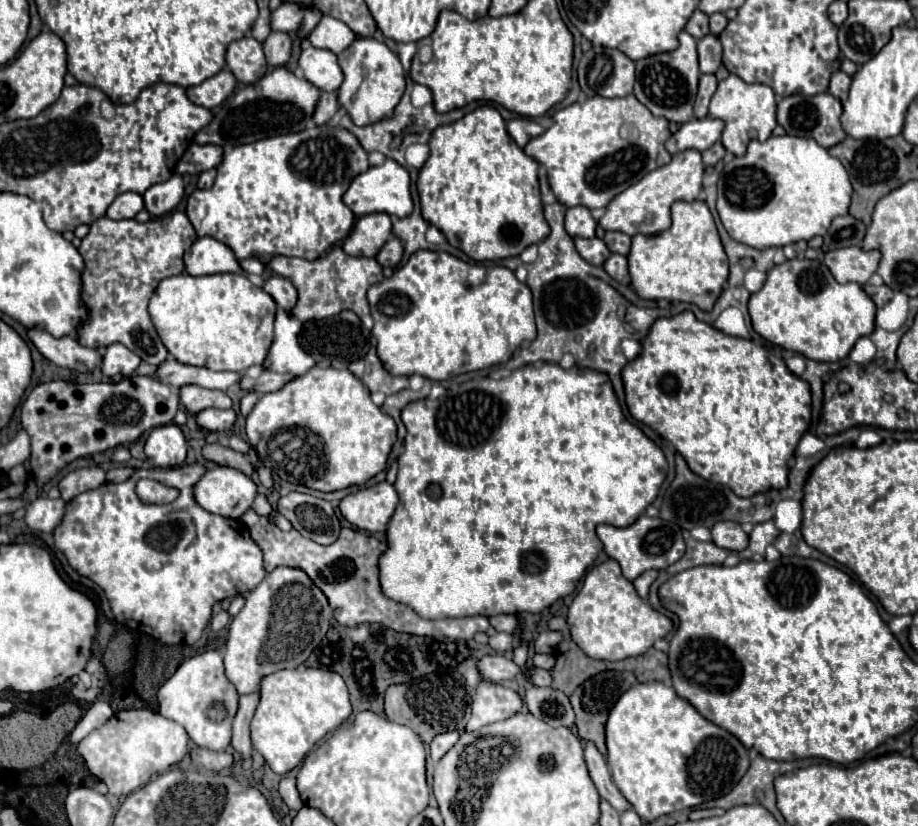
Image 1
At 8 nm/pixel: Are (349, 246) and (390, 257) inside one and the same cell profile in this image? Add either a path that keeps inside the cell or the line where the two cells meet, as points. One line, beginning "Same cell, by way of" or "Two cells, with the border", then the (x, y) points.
Two cells, with the border (376, 258), (376, 255), (378, 255), (380, 249), (382, 249), (382, 247), (393, 236)

